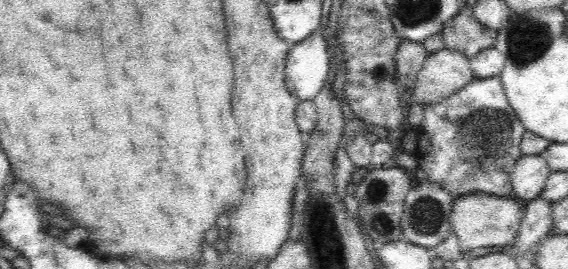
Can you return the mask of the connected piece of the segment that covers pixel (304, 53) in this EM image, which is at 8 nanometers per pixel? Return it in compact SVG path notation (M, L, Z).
M312 31L304 41L294 44L289 51L287 61L285 63L285 83L286 88L297 97L299 101L313 100L313 98L321 91L321 88L331 80L333 73L332 55L328 54L326 41L322 37L320 31Z

